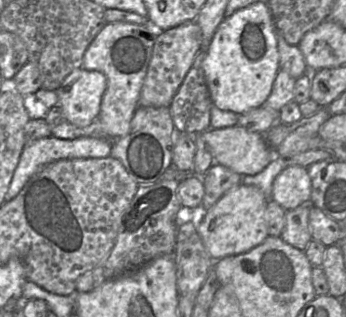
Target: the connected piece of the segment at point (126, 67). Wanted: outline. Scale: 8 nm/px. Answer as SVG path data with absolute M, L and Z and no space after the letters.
M107 23L84 53L82 67L90 71L99 71L107 79L97 120L109 139L118 139L130 132L131 120L139 106L139 96L157 35L158 30L151 24Z

